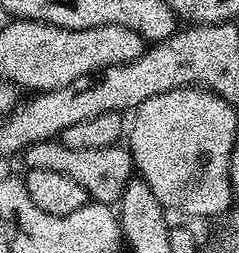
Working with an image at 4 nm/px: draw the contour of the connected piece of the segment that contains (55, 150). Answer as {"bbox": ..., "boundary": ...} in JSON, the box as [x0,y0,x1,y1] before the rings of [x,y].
{"bbox":[22,140,134,206],"boundary":[[[59,140],[34,143],[25,149],[22,160],[28,169],[41,169],[42,171],[59,171],[61,175],[70,175],[74,183],[82,186],[82,191],[97,205],[115,206],[120,200],[122,191],[134,179],[134,166],[132,164],[132,151],[123,144],[117,143],[110,147],[86,147],[75,149],[61,145]]]}

